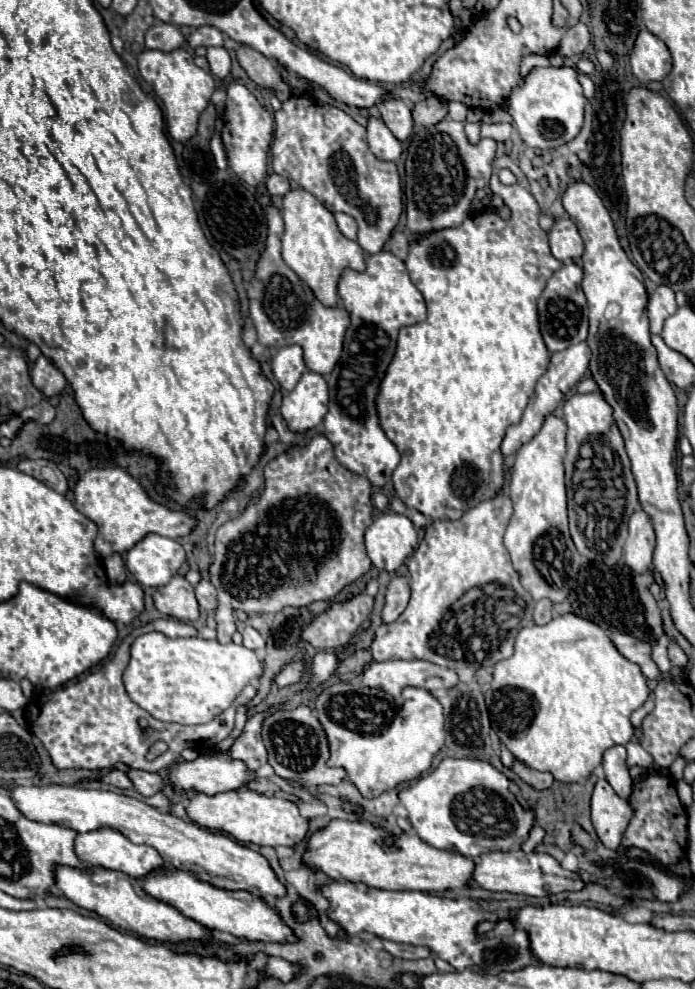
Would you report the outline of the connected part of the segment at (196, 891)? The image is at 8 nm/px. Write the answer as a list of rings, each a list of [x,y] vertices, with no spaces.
[[[162,869],[150,873],[142,881],[144,889],[168,905],[174,905],[182,915],[206,925],[208,929],[218,929],[232,933],[234,937],[246,941],[268,941],[268,943],[296,943],[300,941],[296,933],[282,921],[280,913],[264,903],[260,897],[250,897],[250,893],[226,893],[224,889],[214,889],[204,881],[198,881],[192,873],[176,871],[176,869]]]

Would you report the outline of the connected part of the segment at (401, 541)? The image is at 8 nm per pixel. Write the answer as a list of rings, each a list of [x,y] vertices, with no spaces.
[[[384,511],[366,531],[366,551],[376,569],[398,571],[414,553],[418,533],[406,515]]]

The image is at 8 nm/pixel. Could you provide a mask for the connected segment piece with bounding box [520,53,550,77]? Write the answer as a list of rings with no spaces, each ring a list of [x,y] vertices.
[[[530,53],[530,55],[524,55],[522,57],[522,77],[532,69],[532,67],[546,67],[550,65],[548,63],[548,57],[546,55],[536,55],[536,53]]]

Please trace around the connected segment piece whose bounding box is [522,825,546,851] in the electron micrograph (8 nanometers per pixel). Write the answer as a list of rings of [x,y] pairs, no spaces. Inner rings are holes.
[[[534,825],[532,831],[530,831],[530,837],[528,837],[528,841],[522,845],[522,849],[524,849],[524,851],[534,851],[534,847],[536,847],[538,843],[542,843],[544,833],[546,833],[546,831],[544,831],[540,825]]]

